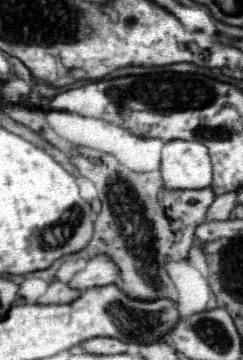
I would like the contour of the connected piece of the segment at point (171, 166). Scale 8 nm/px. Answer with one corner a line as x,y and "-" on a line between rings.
166,142
160,172
168,190
204,190
212,184
208,148
202,142

